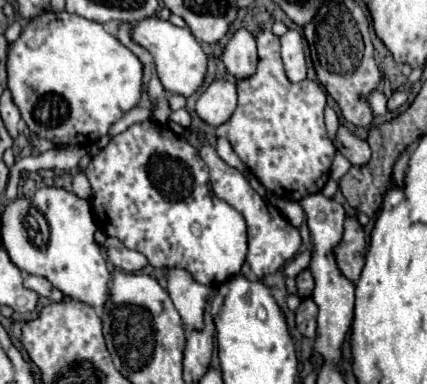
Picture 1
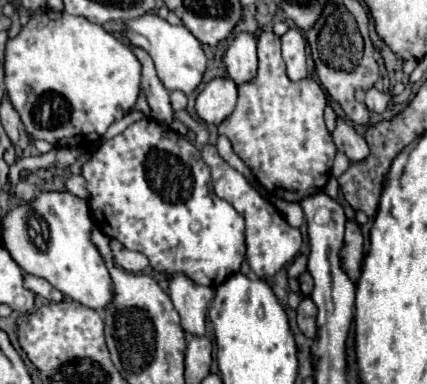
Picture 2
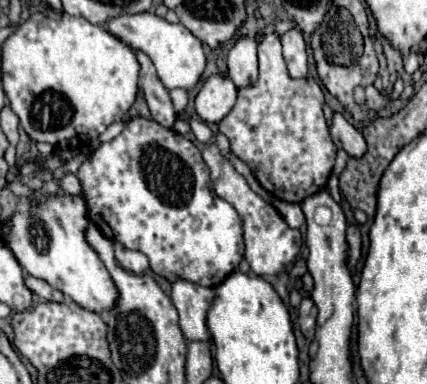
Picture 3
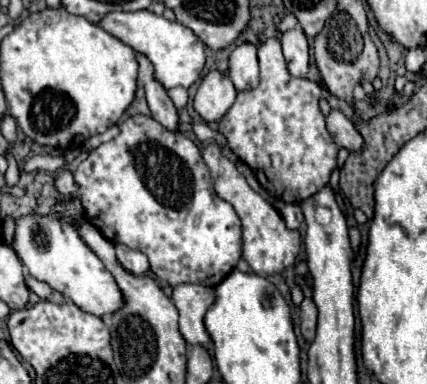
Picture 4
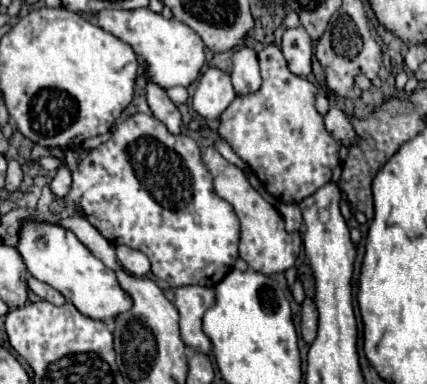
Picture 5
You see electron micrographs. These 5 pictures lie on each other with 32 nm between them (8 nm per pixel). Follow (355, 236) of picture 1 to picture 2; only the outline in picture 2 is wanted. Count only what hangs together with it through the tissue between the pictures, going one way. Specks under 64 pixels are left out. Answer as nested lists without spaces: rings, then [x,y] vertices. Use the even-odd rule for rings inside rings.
[[[356,220],[346,222],[346,236],[344,236],[344,246],[340,250],[342,258],[342,270],[348,274],[352,282],[360,278],[360,266],[364,260],[364,236]]]

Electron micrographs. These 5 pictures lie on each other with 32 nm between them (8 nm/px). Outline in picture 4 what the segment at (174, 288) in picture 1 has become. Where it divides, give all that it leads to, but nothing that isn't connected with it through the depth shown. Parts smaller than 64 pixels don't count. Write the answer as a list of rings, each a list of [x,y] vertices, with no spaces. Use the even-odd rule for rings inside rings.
[[[178,284],[172,292],[172,302],[180,312],[180,332],[188,344],[210,344],[204,326],[204,314],[214,302],[214,288],[200,284]]]

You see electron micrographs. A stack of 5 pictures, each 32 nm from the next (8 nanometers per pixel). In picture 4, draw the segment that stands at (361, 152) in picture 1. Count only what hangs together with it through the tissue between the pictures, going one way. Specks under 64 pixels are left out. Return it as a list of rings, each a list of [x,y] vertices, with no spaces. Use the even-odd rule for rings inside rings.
[[[340,110],[330,112],[330,116],[326,118],[326,126],[338,148],[346,148],[348,152],[362,152],[364,138]]]

